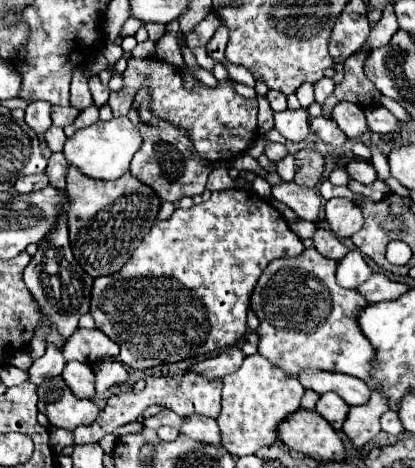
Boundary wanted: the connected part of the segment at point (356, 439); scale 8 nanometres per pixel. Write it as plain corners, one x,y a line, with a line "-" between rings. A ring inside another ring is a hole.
377,391
371,393
369,403
351,407
347,421
343,423
343,433
351,439
351,443
357,451
361,451
363,445
381,431
379,420
387,409
389,409
387,399
383,399
381,393
377,393

